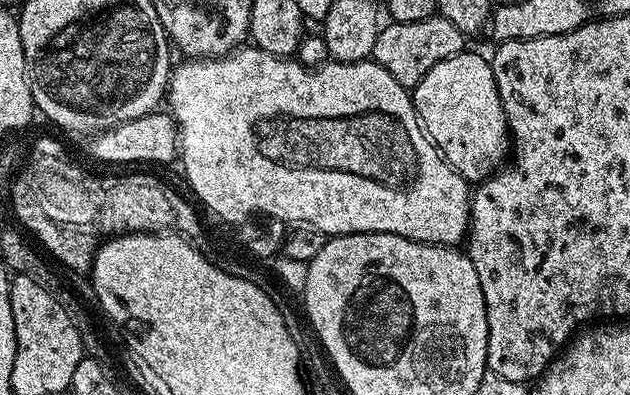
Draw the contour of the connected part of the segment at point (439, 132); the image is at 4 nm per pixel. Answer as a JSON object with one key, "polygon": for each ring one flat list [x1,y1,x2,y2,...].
{"polygon":[[466,51,435,63,411,96,426,137,459,176,470,183,480,183,501,168,510,152,511,138,493,67,486,58,484,61,479,54]]}

